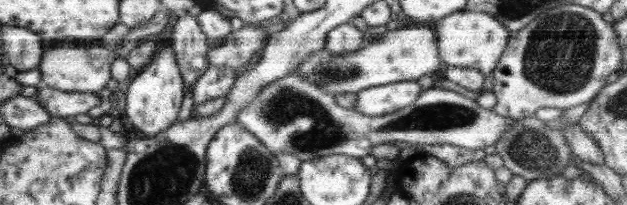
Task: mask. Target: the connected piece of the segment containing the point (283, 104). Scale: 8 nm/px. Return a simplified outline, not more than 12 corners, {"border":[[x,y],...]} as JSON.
{"border":[[294,69],[240,123],[273,154],[361,158],[395,141],[476,151],[518,120],[433,87],[368,117]]}

